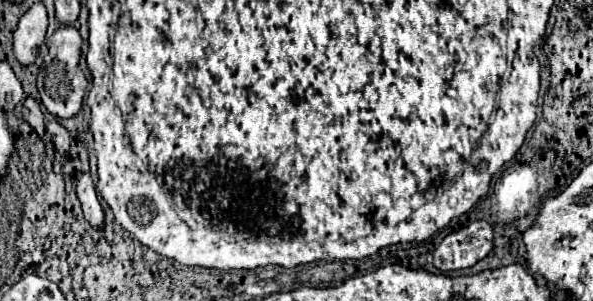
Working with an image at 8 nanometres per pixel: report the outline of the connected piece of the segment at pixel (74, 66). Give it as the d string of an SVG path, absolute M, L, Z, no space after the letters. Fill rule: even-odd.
M71 25L61 27L59 31L55 31L47 39L47 47L49 47L49 53L45 55L43 65L39 69L39 77L37 77L37 89L39 89L39 95L41 95L41 103L45 105L45 109L51 115L55 115L59 119L75 117L81 111L85 89L87 89L87 79L85 79L85 75L79 67L81 35Z

